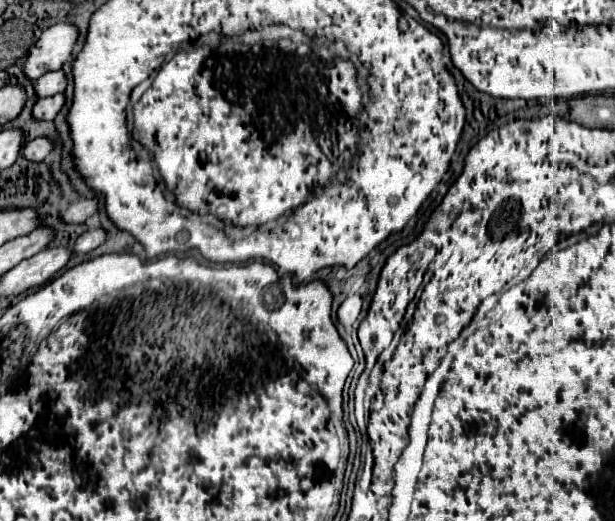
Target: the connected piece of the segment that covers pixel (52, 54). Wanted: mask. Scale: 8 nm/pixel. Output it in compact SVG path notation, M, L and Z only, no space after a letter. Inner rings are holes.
M67 20L57 22L55 26L47 28L37 44L31 48L29 58L25 62L25 74L31 80L41 78L51 70L61 70L65 60L71 56L79 38L79 28Z

